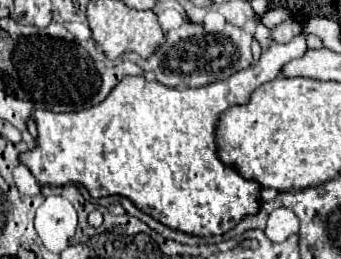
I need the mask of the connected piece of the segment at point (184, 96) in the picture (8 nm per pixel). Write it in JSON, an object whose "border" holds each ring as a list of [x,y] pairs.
{"border":[[[300,33],[290,43],[272,43],[268,51],[262,53],[260,63],[242,69],[228,77],[226,81],[210,83],[198,89],[170,89],[158,81],[146,81],[144,77],[124,77],[106,101],[72,113],[52,113],[34,111],[34,121],[38,125],[38,139],[32,151],[20,155],[20,161],[30,169],[40,185],[62,187],[66,183],[80,183],[88,193],[98,197],[124,195],[134,201],[138,209],[152,215],[166,227],[178,229],[188,235],[208,237],[222,235],[236,227],[246,215],[256,215],[260,211],[260,185],[256,181],[244,179],[238,169],[228,167],[218,157],[216,147],[216,125],[220,115],[234,105],[244,105],[250,101],[254,89],[278,77],[282,65],[294,57],[306,53],[306,35]]]}

